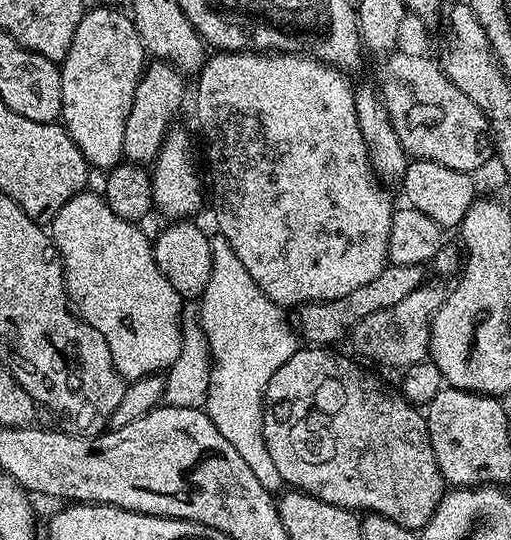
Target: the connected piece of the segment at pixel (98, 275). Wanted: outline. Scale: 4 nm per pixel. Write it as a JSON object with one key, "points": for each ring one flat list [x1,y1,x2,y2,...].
{"points":[[84,189,79,194,74,195,65,205,55,214,55,218,50,220,49,234,52,243,55,244,55,250,59,253,59,260,63,262,63,275,67,287,68,300,73,304,74,310,80,320,87,323,94,331,99,331,108,343,109,353,112,355,112,365,120,373,124,380,132,381,139,378,145,378,146,375,158,375,166,372,167,368,177,361,177,353,181,353,181,329,179,328,179,312,182,311,184,300,181,299,174,289,173,285,162,275,161,269,155,263,154,253,152,251,152,240,143,236,142,226,138,222,122,220,117,217,106,203,104,196,97,193,94,195,91,189]]}

